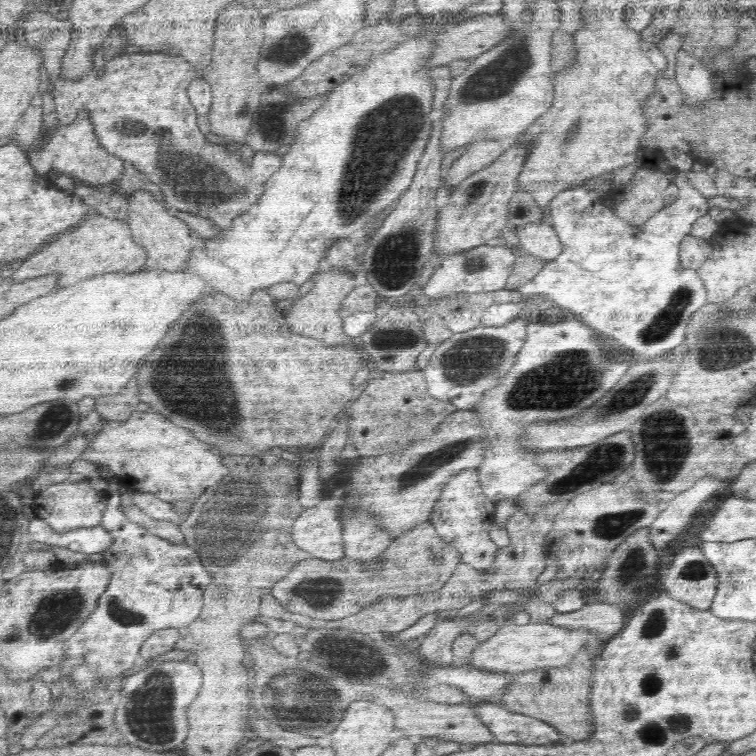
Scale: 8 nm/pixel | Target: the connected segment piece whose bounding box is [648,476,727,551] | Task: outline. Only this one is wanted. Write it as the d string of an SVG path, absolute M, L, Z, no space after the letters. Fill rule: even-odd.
M717 476L700 478L690 490L670 498L667 506L649 526L648 540L657 551L666 547L684 530L691 525L692 514L701 510L703 504L716 496L718 490L726 488L727 482Z

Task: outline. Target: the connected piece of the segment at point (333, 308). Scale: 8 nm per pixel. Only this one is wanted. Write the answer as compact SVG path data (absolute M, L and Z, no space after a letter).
M328 270L328 272L318 274L314 288L302 298L294 298L294 304L286 316L290 330L302 336L320 338L326 344L340 344L345 348L348 348L348 345L354 347L351 339L346 338L346 334L342 332L342 320L338 316L338 308L342 304L344 294L348 294L354 286L356 286L356 278L346 270Z

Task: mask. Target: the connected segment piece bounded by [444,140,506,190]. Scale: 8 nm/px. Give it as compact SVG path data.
M478 140L474 144L468 145L468 150L450 166L448 178L444 184L448 184L448 190L456 184L460 184L471 174L482 170L484 166L492 164L498 156L504 154L504 142L502 140Z

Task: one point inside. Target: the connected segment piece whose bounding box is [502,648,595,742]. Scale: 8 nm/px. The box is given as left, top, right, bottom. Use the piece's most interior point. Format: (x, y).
(560, 696)

